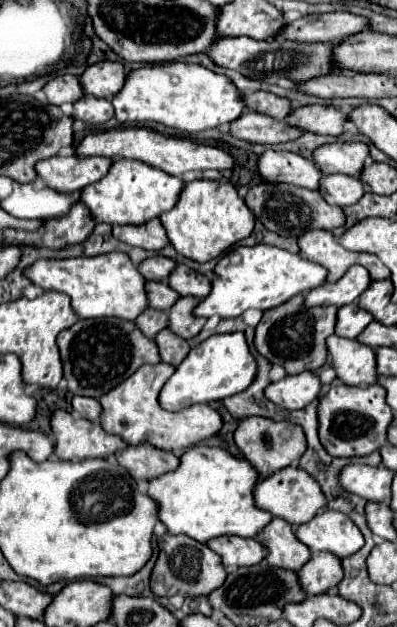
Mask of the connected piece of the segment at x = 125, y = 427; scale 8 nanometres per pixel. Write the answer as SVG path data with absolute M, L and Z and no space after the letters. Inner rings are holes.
M157 363L157 365L143 365L135 375L131 375L127 381L123 381L119 387L109 391L101 397L103 415L101 415L101 427L109 431L111 435L123 437L127 445L137 443L149 443L151 447L183 453L189 447L201 443L203 439L209 439L217 435L223 427L221 415L208 404L197 404L189 409L171 413L161 409L159 405L159 391L165 385L165 381L173 375L175 367L169 363ZM147 375L153 375L149 381Z

